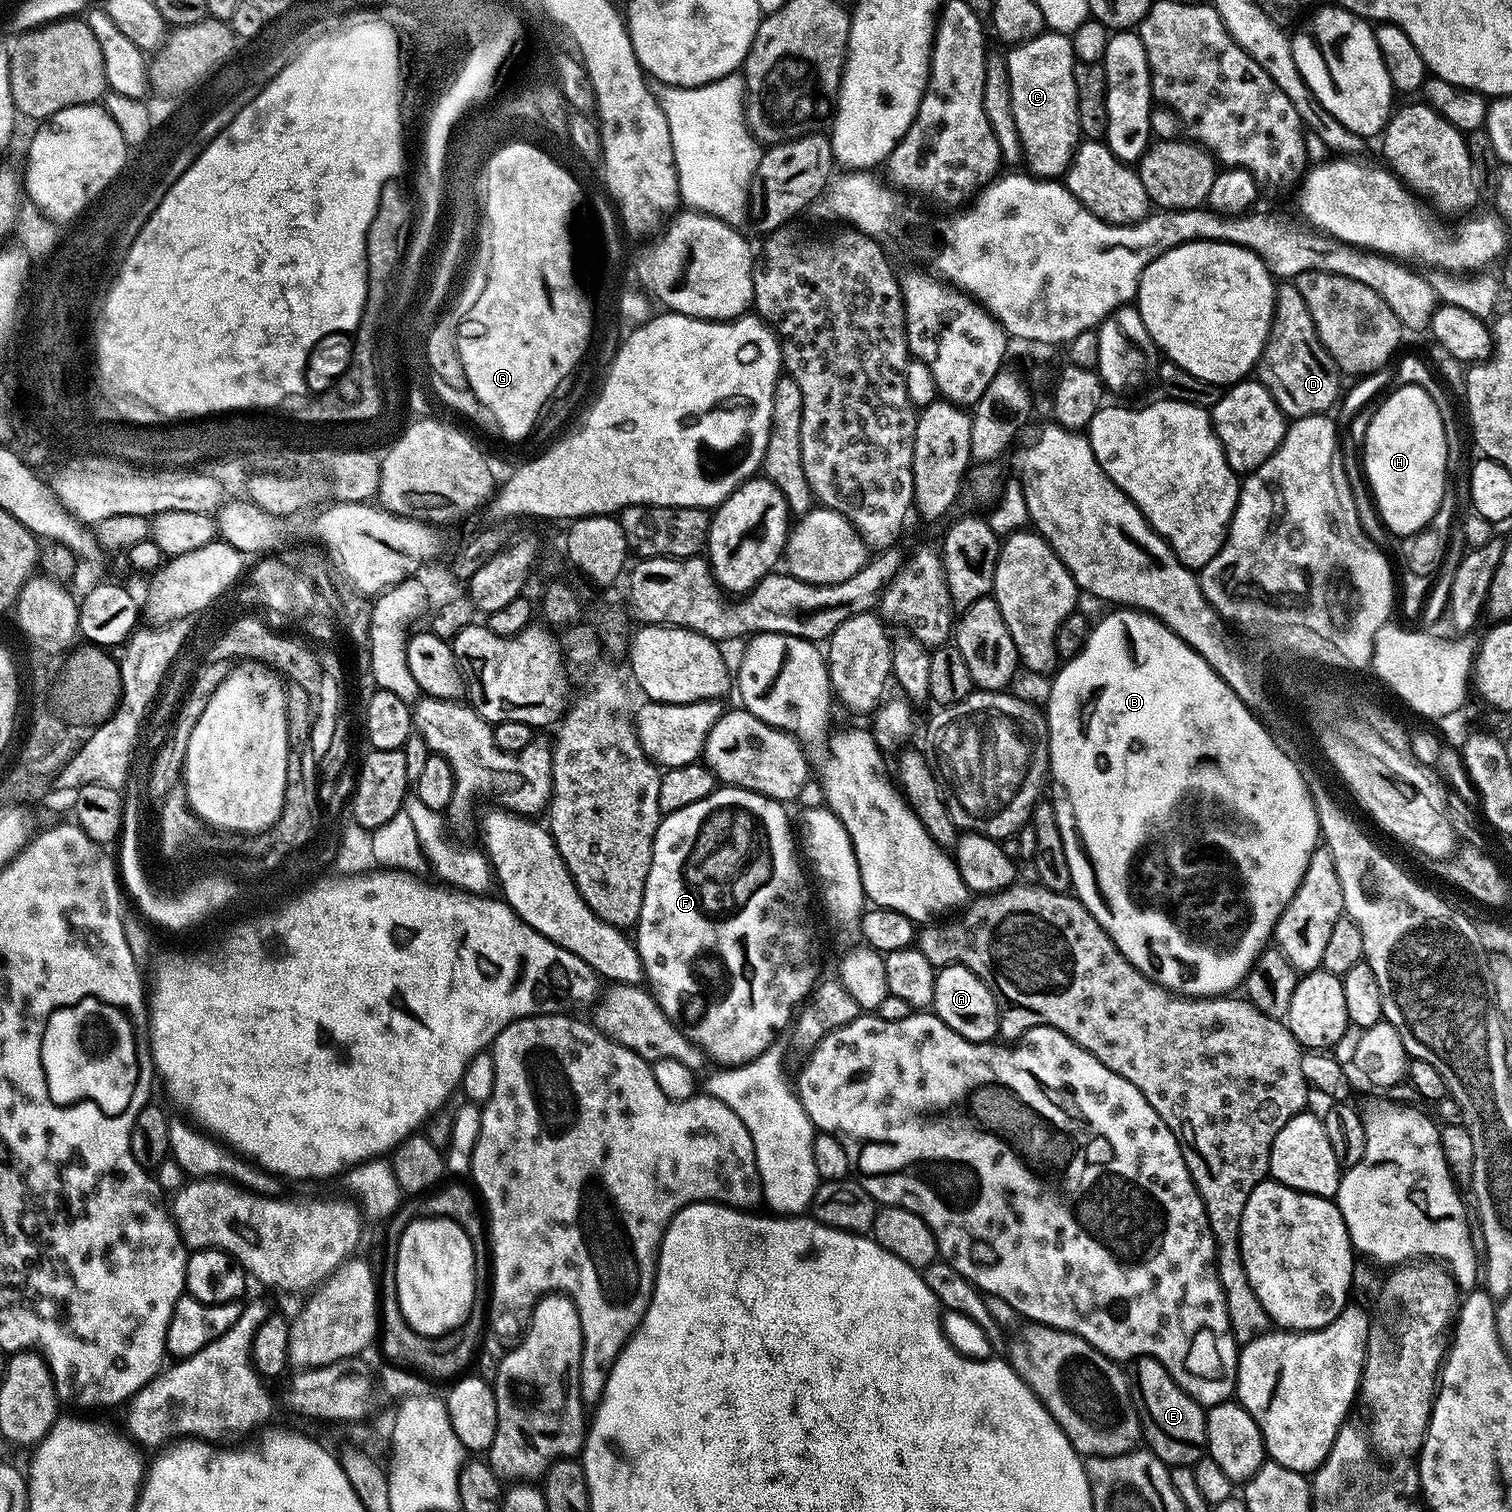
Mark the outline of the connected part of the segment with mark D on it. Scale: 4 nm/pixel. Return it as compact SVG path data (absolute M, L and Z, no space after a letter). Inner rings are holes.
M1284 282L1276 289L1276 309L1268 341L1260 355L1258 379L1266 386L1266 390L1270 390L1274 402L1278 402L1288 418L1327 413L1335 409L1341 399L1342 373L1318 338L1314 318L1310 318L1310 310L1306 306L1306 298L1302 298L1295 283Z

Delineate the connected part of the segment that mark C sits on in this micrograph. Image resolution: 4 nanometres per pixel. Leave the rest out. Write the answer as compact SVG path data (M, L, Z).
M1045 30L1007 51L1010 98L1014 122L1018 122L1018 138L1022 138L1024 147L1024 164L1037 177L1055 179L1067 171L1072 154L1082 140L1072 73L1077 58L1072 52L1071 39L1065 33Z

